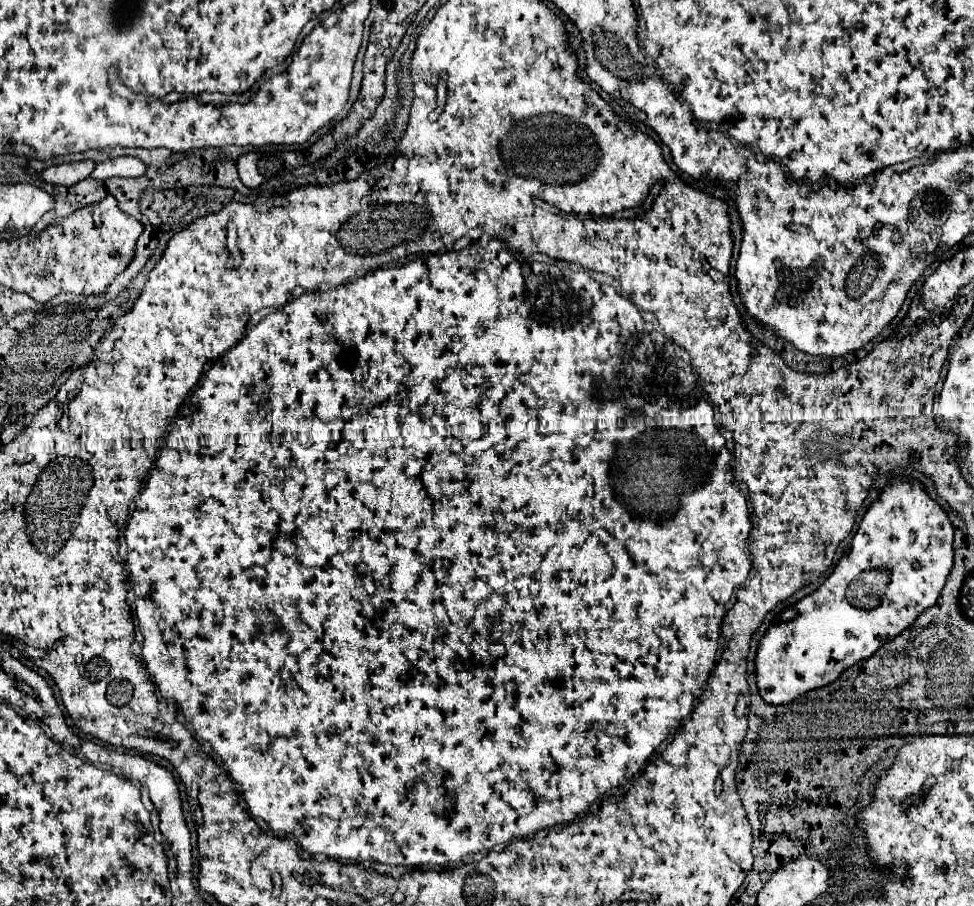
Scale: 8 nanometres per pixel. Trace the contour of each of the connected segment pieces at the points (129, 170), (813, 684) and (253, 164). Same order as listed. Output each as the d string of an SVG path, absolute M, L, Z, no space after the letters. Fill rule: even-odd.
M118 156L118 158L96 164L92 178L96 178L96 180L104 180L104 178L112 178L112 176L128 176L128 178L134 176L136 178L136 176L142 176L144 172L146 172L146 164L140 162L138 158Z
M892 480L890 486L884 488L880 500L876 500L866 516L860 522L860 528L852 540L850 552L838 562L830 578L814 592L802 598L796 604L796 618L782 622L778 628L768 628L764 638L760 640L758 654L756 654L756 684L760 688L760 696L768 704L788 704L794 698L814 690L822 688L850 668L852 664L870 658L874 652L878 652L882 646L882 640L896 638L902 630L914 624L914 620L930 606L936 604L940 590L946 584L946 578L952 568L952 540L954 530L948 520L948 514L924 492L920 482L914 480ZM876 566L888 566L888 572L894 572L894 578L890 578L890 584L886 592L882 594L882 604L874 610L858 610L854 608L846 598L844 592L848 584L866 570L876 570Z
M248 152L244 156L240 156L236 160L236 168L238 168L238 176L240 180L248 186L248 188L256 188L264 182L264 176L258 170L258 154L256 152Z

